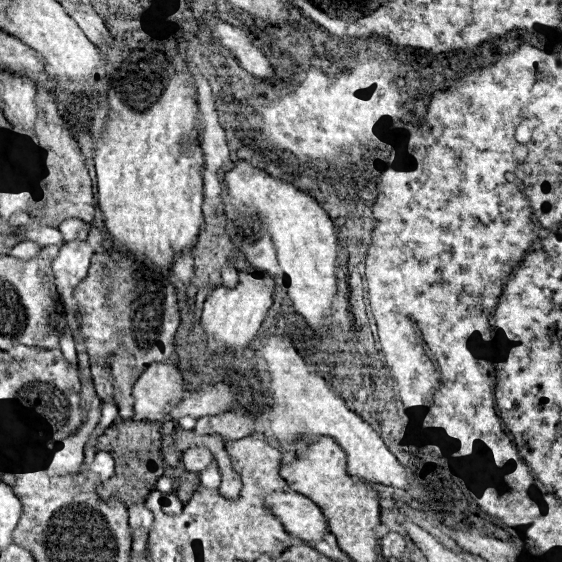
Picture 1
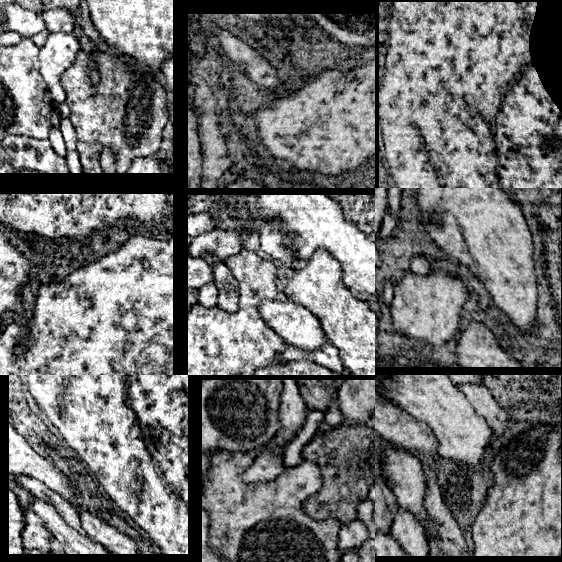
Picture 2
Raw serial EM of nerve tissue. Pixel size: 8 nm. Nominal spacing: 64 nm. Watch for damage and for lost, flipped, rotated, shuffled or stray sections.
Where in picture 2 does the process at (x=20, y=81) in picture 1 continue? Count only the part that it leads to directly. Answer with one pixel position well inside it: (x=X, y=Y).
(x=406, y=476)

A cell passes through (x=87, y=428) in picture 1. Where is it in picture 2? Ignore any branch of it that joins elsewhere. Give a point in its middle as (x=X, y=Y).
(x=267, y=469)

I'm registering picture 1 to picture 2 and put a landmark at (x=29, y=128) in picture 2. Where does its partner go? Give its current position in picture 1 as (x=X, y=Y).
(x=41, y=339)

